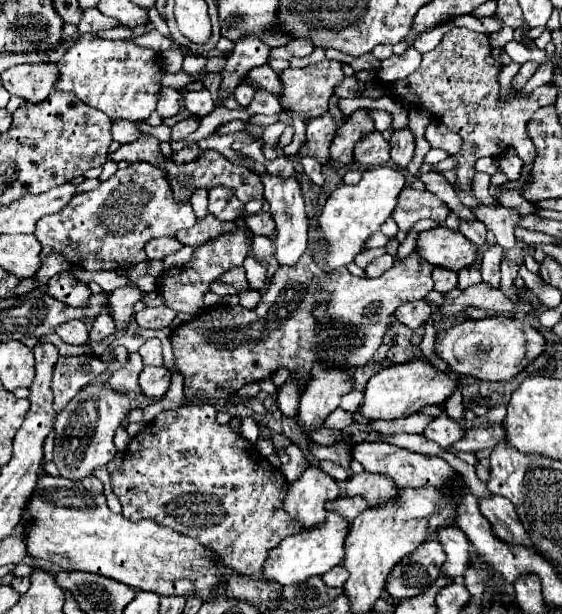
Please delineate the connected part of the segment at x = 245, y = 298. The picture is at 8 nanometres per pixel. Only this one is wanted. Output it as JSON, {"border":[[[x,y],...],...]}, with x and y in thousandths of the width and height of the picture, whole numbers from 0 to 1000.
{"border":[[[438,469],[431,476],[423,476],[423,489],[431,498],[445,502],[445,498],[456,498],[459,495],[459,485],[463,485],[463,476],[452,472],[452,469]]]}

